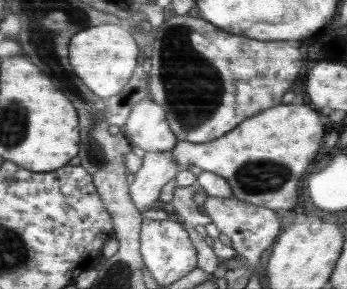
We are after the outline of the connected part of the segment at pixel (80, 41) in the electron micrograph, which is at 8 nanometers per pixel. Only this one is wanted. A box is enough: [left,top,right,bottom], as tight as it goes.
[69,23,140,99]

